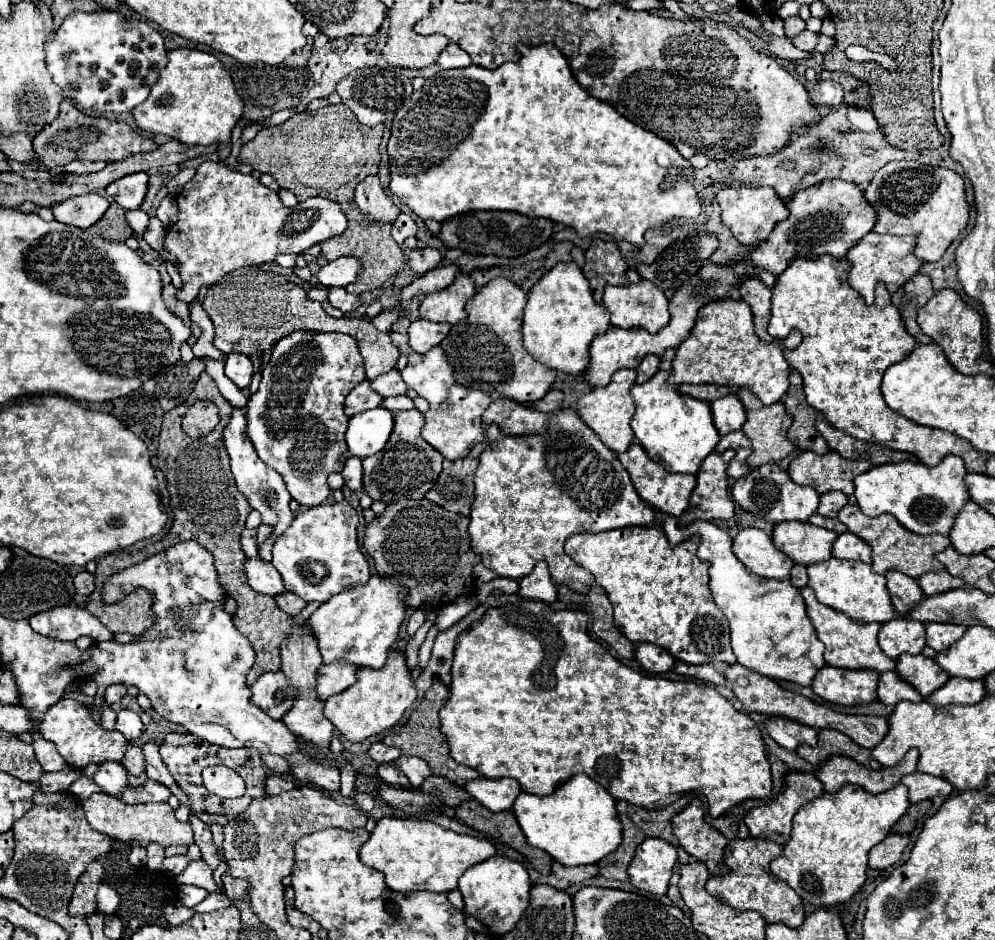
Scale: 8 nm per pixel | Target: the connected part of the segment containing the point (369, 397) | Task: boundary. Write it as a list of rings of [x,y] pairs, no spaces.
[[[362,381],[360,385],[356,385],[356,389],[352,389],[352,393],[346,397],[346,405],[344,405],[344,413],[348,417],[354,417],[362,411],[368,411],[372,407],[378,407],[382,401],[382,397],[378,393],[372,393],[370,389],[370,381]]]

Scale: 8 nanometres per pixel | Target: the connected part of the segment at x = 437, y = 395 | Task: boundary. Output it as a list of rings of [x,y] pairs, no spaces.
[[[432,347],[428,353],[410,353],[408,365],[400,371],[404,383],[424,397],[430,405],[438,405],[448,397],[454,385],[452,363],[440,347]]]

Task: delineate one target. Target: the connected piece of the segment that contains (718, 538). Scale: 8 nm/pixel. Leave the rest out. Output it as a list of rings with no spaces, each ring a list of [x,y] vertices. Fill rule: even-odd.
[[[660,515],[660,519],[672,545],[686,541],[692,533],[702,537],[698,557],[710,563],[710,589],[716,605],[728,617],[732,649],[738,657],[738,663],[770,679],[792,681],[804,687],[810,685],[814,675],[826,665],[826,661],[822,657],[824,643],[812,629],[800,591],[788,579],[776,581],[752,575],[744,567],[744,563],[732,553],[732,539],[724,529],[699,520],[694,522],[694,526],[679,528],[672,515]]]

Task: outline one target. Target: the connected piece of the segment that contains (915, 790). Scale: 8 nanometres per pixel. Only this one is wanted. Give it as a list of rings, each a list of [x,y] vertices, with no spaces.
[[[920,771],[902,777],[902,783],[910,789],[910,795],[908,795],[910,803],[932,799],[936,795],[948,797],[954,791],[954,787],[946,779],[940,779],[940,777],[934,777],[934,775],[924,775]]]

